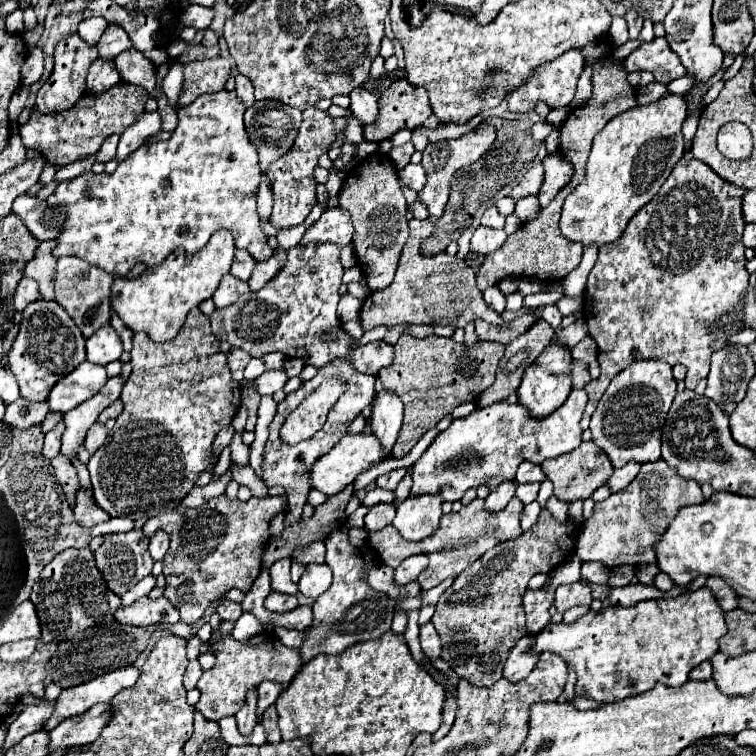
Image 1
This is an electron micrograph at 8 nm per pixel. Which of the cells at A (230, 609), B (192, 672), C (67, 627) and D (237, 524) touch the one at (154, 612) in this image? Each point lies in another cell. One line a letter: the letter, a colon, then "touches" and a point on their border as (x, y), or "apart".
A: apart
B: apart
C: touches (115, 611)
D: touches (172, 605)

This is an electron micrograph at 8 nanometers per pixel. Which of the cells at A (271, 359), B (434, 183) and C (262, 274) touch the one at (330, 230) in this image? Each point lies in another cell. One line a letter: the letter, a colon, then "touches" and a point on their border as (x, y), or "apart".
A: apart
B: apart
C: apart

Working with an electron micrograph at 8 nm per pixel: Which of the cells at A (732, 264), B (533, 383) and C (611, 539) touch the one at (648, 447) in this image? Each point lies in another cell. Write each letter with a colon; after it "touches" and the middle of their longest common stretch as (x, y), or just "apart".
A: touches (616, 375)
B: apart
C: touches (651, 462)

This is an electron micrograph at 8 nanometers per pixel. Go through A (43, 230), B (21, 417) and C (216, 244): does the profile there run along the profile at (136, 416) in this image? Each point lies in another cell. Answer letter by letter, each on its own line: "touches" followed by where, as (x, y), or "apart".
A: apart
B: apart
C: touches (176, 334)

